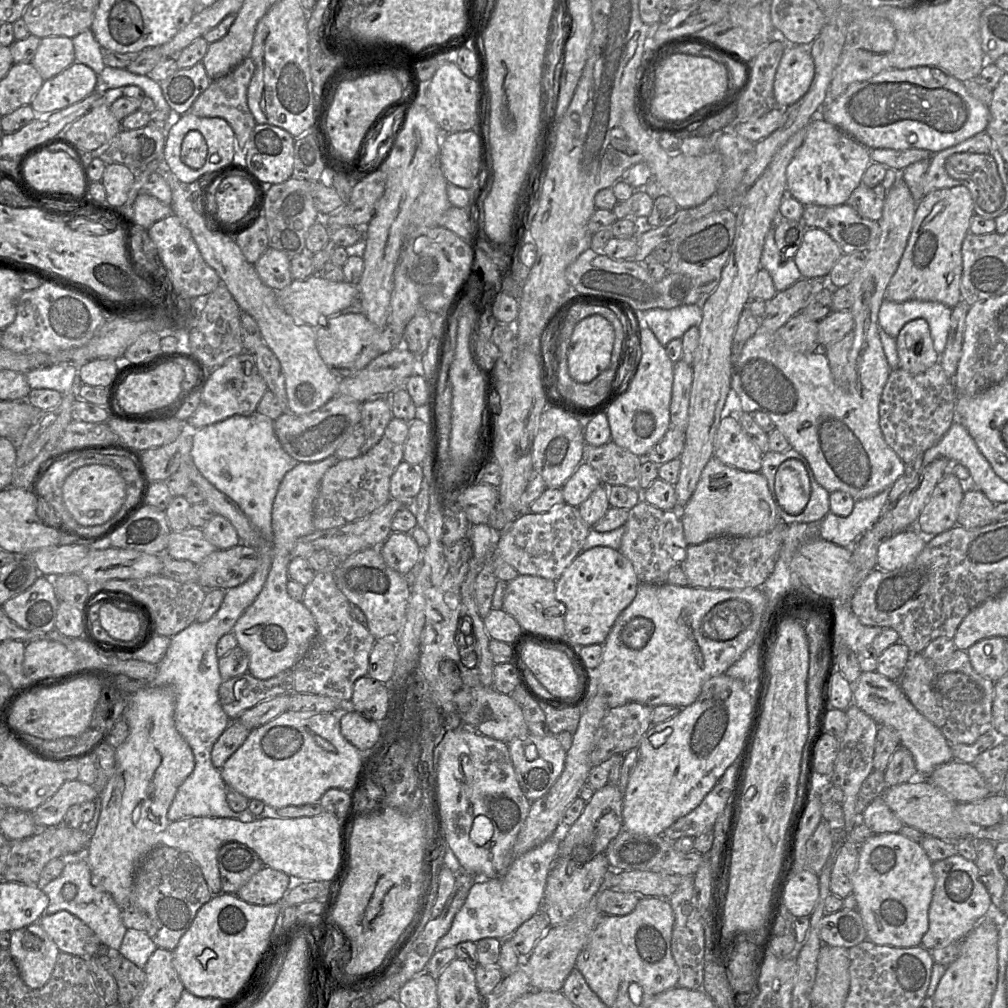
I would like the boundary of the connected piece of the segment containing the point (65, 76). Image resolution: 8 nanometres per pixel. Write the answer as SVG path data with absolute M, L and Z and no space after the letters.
M74 62L60 74L45 80L30 106L37 116L45 116L82 101L94 91L98 91L98 75L90 67Z

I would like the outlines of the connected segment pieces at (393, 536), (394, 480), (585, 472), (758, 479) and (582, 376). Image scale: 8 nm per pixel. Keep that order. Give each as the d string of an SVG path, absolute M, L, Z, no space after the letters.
M406 532L391 533L380 545L385 563L402 575L410 575L421 562L421 548Z
M401 461L390 478L390 497L401 502L412 502L421 489L422 480L421 464Z
M582 462L561 488L564 501L571 506L578 507L600 485L602 481L597 471L588 463Z
M712 457L704 467L695 491L688 503L679 510L684 538L688 545L701 544L719 536L752 538L764 535L782 522L775 507L766 478L761 472L746 472L728 466Z
M601 315L581 320L568 348L568 371L578 383L589 383L607 369L614 346L614 329Z

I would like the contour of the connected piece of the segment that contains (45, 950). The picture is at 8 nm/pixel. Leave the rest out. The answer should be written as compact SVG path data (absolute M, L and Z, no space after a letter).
M39 923L12 931L7 949L21 979L31 989L42 988L48 982L60 953Z

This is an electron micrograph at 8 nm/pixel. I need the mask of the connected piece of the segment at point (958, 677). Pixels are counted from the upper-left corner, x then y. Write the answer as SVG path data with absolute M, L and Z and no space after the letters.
M957 648L944 665L936 665L921 653L910 652L899 685L914 707L942 732L951 745L970 745L980 736L993 732L994 682L973 669L967 650Z

